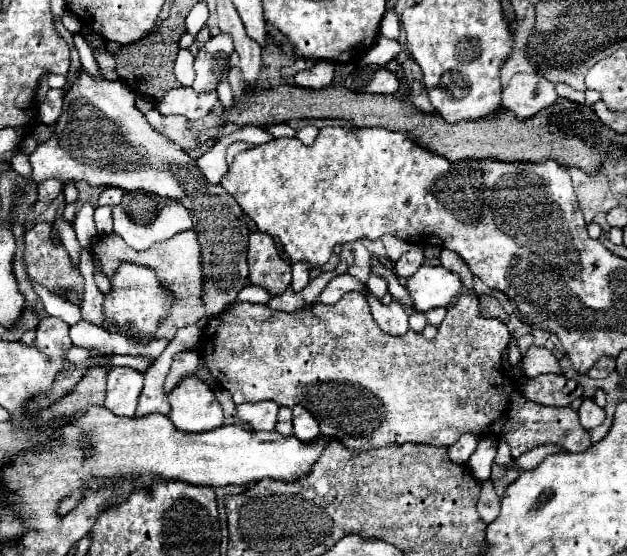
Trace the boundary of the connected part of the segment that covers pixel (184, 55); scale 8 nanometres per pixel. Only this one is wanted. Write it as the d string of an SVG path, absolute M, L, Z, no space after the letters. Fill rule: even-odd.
M179 50L177 58L175 58L175 64L173 64L173 72L175 72L175 78L181 86L191 86L193 82L193 56L189 50Z

